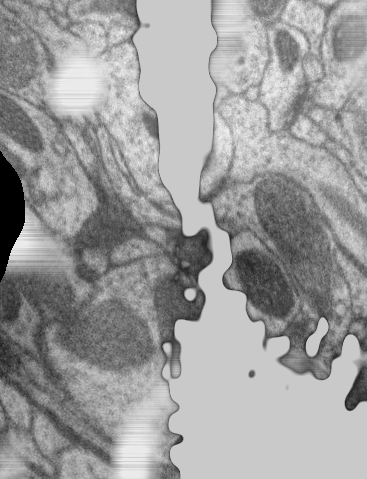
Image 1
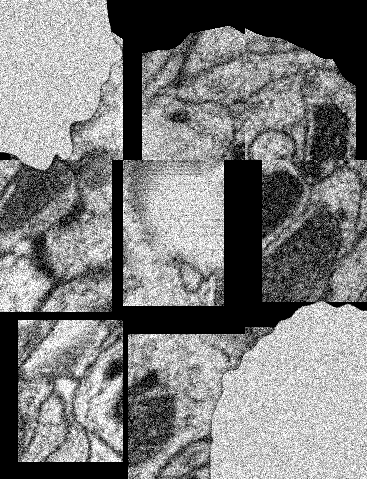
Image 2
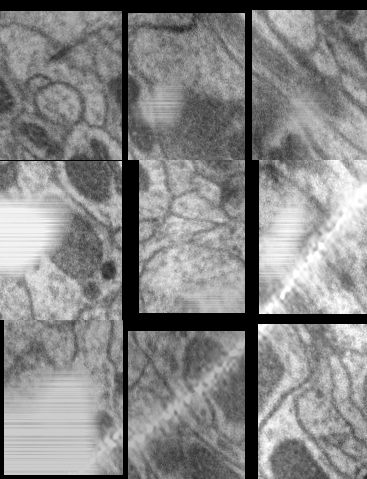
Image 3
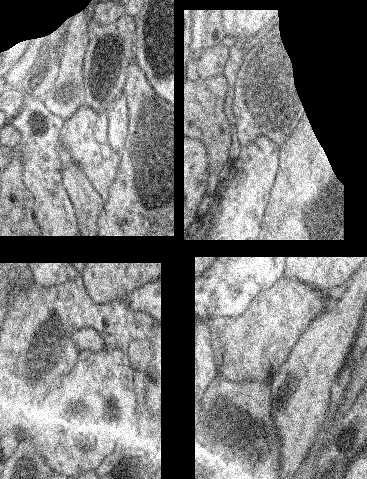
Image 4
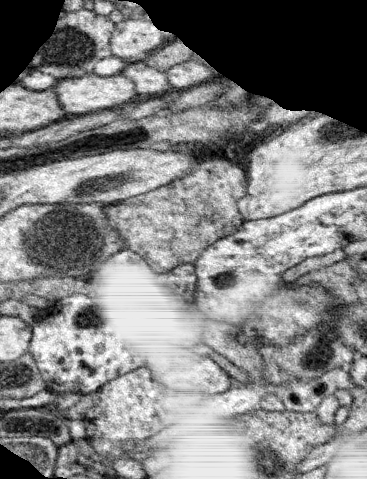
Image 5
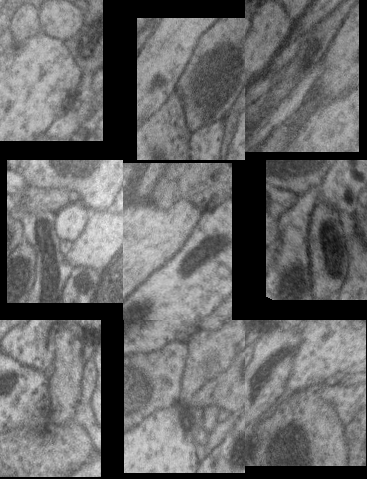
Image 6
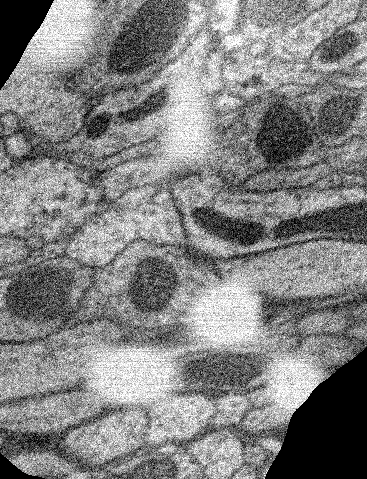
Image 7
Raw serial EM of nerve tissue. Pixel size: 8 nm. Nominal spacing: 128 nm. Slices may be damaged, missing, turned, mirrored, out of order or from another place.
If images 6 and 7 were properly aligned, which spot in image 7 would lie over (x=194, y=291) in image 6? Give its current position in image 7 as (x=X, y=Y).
(x=302, y=208)

